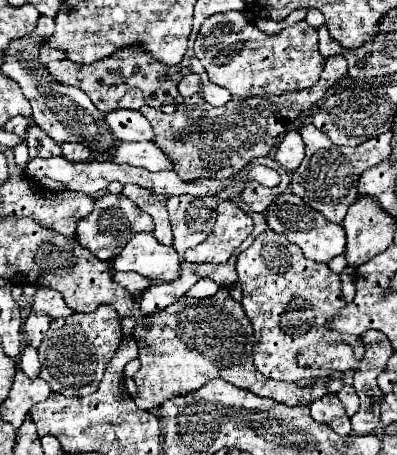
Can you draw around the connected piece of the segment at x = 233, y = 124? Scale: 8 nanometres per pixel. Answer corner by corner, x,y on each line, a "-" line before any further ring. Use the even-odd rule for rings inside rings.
331,55
325,61
325,69
317,85
301,91
287,91
283,95
259,95
259,97
235,97
223,107
213,107
201,97
201,81
193,83
191,75
183,79
185,101
171,115
161,113
149,105
143,105
139,111
147,117
153,127
153,143
165,151
173,163
173,171
183,181
195,181
201,177
209,179
233,179
243,171
251,161
267,157
275,147
275,141
287,127
299,117
301,111
309,109
319,101
325,91
347,73
347,59
343,55
-
199,89
199,95
193,97

